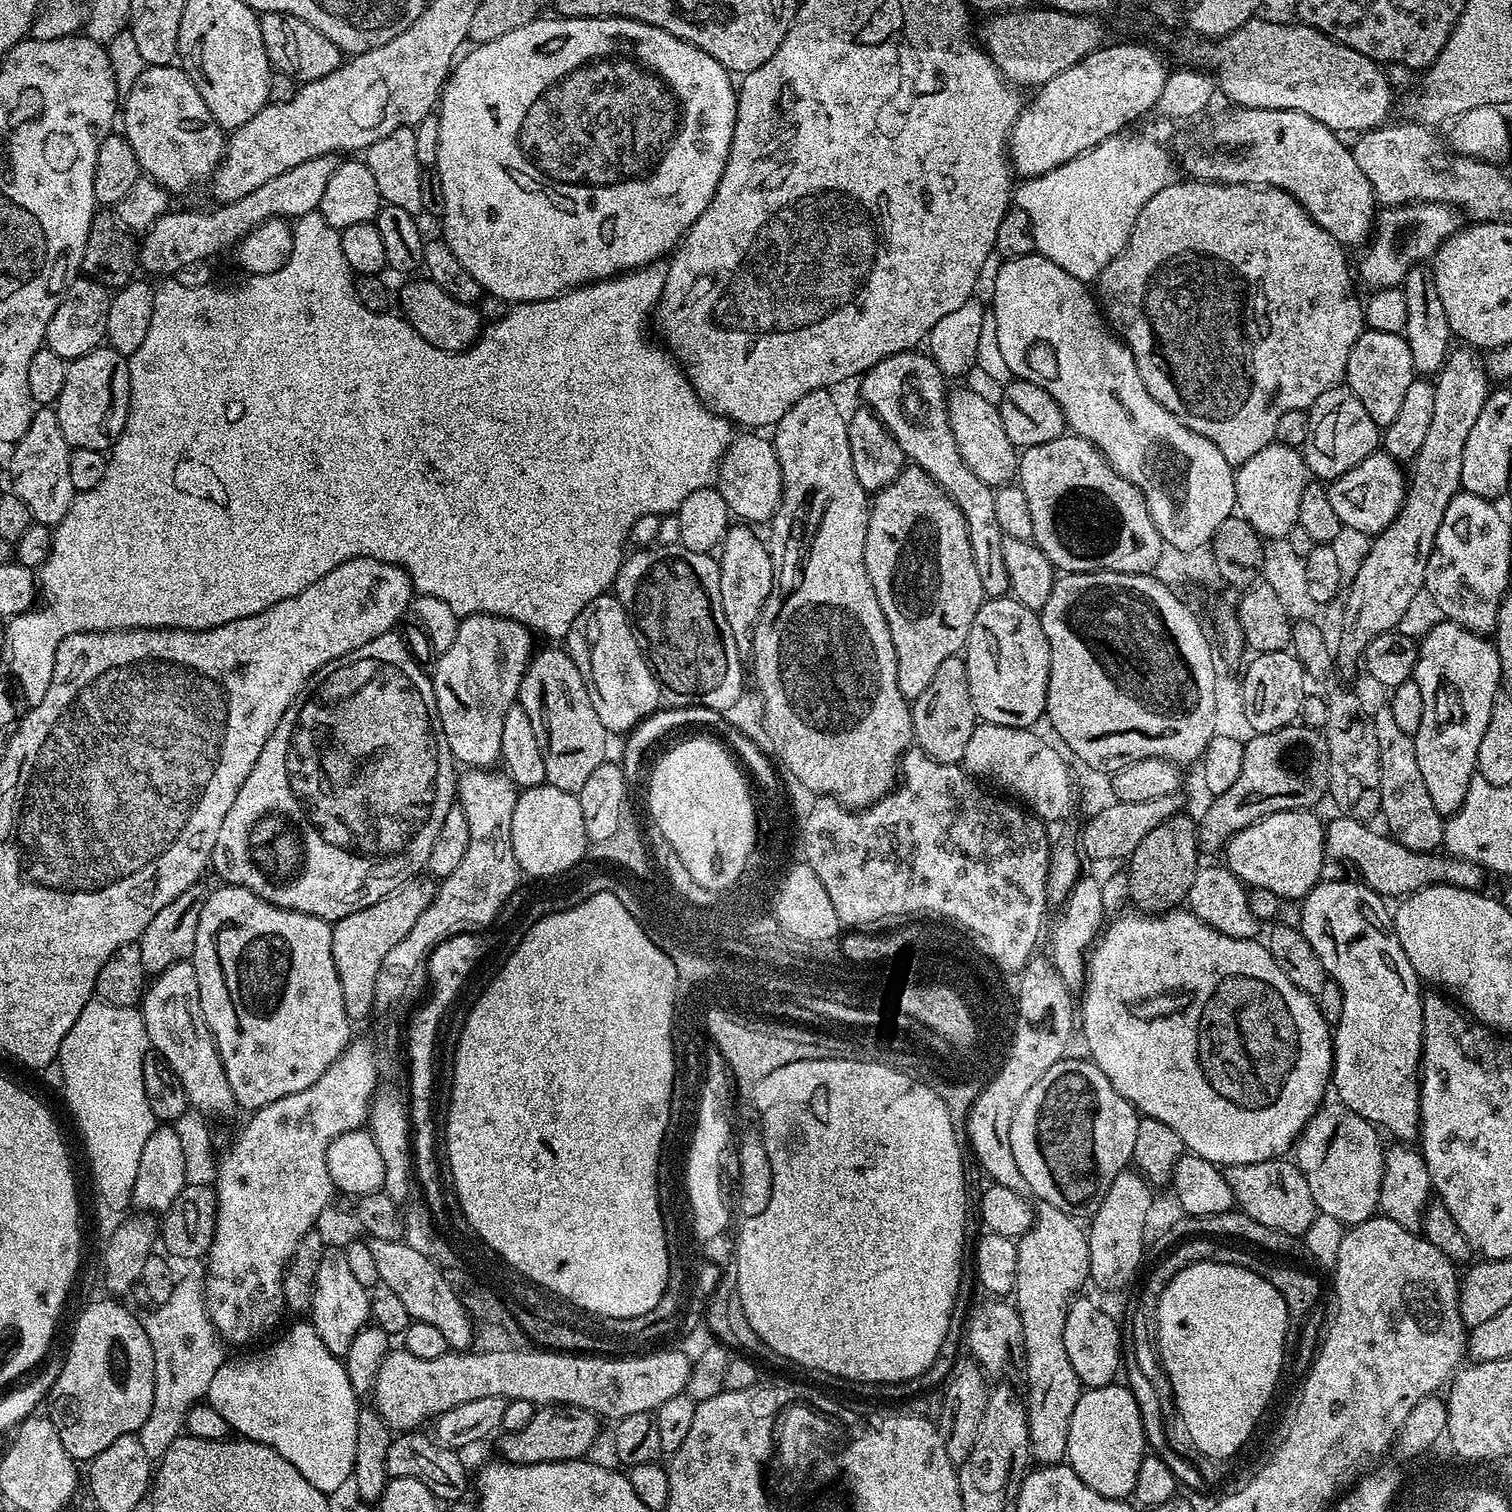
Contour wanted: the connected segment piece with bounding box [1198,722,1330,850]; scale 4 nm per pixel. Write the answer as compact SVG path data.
M1303 723L1289 724L1282 730L1257 732L1244 740L1242 771L1226 794L1215 797L1199 821L1199 847L1223 849L1238 830L1270 814L1302 808L1315 809L1320 799L1328 796L1330 750L1319 728L1306 728Z

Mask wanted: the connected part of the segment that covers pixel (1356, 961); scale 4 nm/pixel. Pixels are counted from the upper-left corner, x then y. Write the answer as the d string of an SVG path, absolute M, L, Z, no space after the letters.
M1321 879L1320 883L1308 891L1304 897L1300 908L1300 921L1298 927L1300 932L1310 942L1314 953L1321 959L1322 966L1325 967L1327 975L1344 991L1342 998L1342 1018L1339 1024L1335 1025L1334 1035L1332 1038L1332 1079L1331 1087L1336 1088L1335 1099L1339 1103L1345 1104L1354 1114L1366 1118L1371 1124L1375 1124L1377 1129L1389 1132L1390 1135L1396 1136L1397 1141L1412 1142L1420 1134L1420 1073L1422 1071L1422 1057L1424 1055L1424 1019L1422 1018L1422 1006L1424 997L1422 995L1422 981L1416 975L1414 966L1410 966L1410 958L1406 958L1406 950L1402 950L1402 942L1398 942L1398 934L1394 927L1394 916L1387 908L1385 897L1379 896L1373 888L1369 888L1363 882L1352 880L1328 880Z

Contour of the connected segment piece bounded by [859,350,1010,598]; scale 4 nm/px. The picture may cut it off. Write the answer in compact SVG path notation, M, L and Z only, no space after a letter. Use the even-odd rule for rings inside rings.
M909 350L887 356L875 364L864 373L859 384L860 392L864 395L863 403L884 423L905 457L915 467L930 474L944 492L952 497L958 510L962 510L962 518L966 518L966 530L970 534L974 566L978 566L978 579L982 582L985 597L1009 595L1010 578L1006 575L1006 561L1002 558L1005 534L1002 526L998 526L994 507L996 494L989 484L974 474L974 470L970 470L970 466L966 466L958 450L958 442L954 442L948 417L950 388L944 385L947 383L942 370L938 370L932 357L923 351Z

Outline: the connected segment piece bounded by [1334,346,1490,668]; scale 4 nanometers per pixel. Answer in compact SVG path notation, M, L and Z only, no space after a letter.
M1460 346L1460 349L1449 351L1444 367L1435 377L1434 383L1434 415L1430 421L1430 431L1426 439L1422 441L1422 450L1410 462L1410 475L1406 480L1404 504L1398 510L1394 522L1386 526L1371 541L1368 553L1364 561L1356 568L1356 573L1351 573L1352 589L1348 592L1348 601L1344 604L1344 629L1340 632L1340 645L1335 645L1334 660L1337 665L1348 668L1351 664L1361 663L1366 646L1378 634L1391 632L1397 627L1396 624L1408 612L1408 607L1416 600L1416 595L1421 595L1424 586L1424 571L1426 562L1430 558L1430 550L1434 546L1434 538L1438 534L1438 526L1442 524L1442 514L1446 514L1446 506L1461 491L1460 479L1462 478L1462 450L1466 447L1466 438L1474 421L1486 402L1490 391L1490 377L1486 371L1483 359L1476 356L1477 353L1471 347Z

